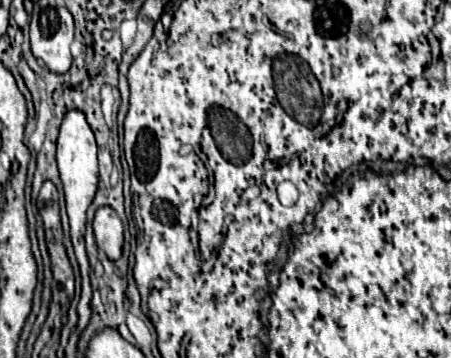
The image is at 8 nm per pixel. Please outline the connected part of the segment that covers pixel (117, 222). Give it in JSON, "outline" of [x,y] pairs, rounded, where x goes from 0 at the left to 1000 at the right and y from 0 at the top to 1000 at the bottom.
{"outline":[[[226,575],[208,598],[208,659],[213,682],[239,709],[244,726],[262,726],[271,709],[271,615],[248,575]]]}

